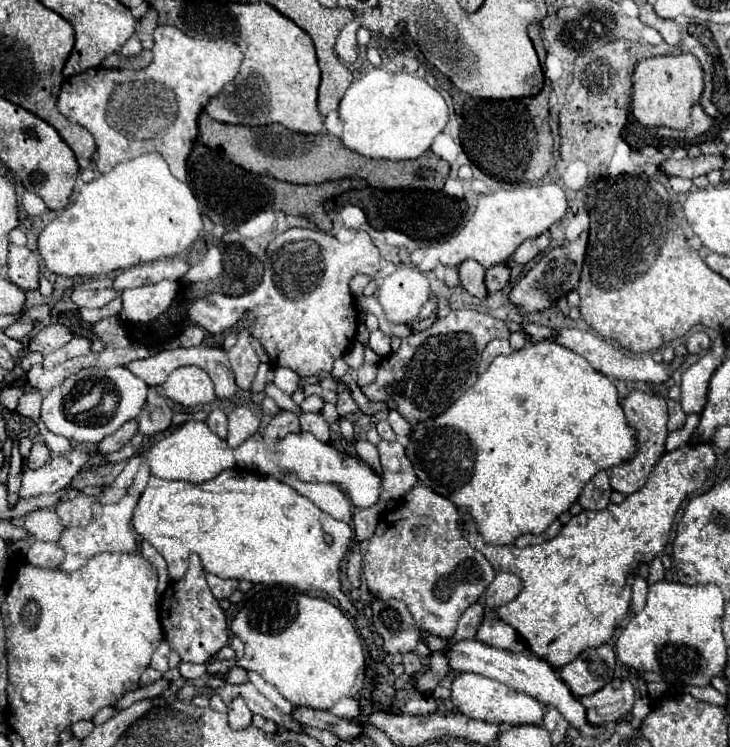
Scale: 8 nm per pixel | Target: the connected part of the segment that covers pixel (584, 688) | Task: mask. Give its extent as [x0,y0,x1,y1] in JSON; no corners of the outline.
[560,644,616,696]

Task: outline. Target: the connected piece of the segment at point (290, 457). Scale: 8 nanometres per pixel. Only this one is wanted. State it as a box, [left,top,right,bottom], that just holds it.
[274,432,382,508]

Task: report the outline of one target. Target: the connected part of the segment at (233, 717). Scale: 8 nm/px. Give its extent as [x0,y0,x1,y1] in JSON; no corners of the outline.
[228,698,252,730]

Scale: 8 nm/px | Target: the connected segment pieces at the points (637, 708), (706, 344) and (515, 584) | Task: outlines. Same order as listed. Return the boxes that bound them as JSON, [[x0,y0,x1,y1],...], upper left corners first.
[[632,696,652,728],[686,332,710,354],[484,572,522,608]]

